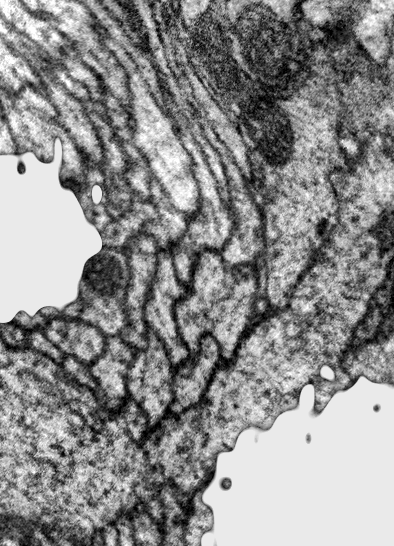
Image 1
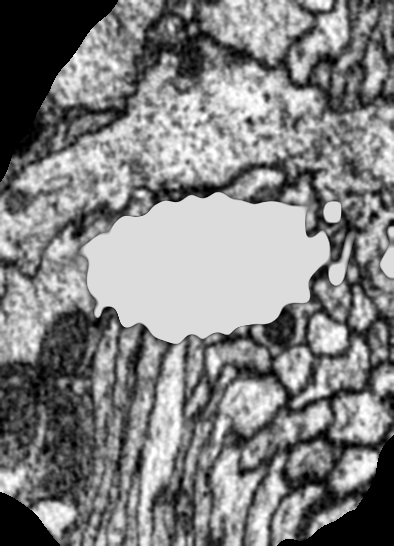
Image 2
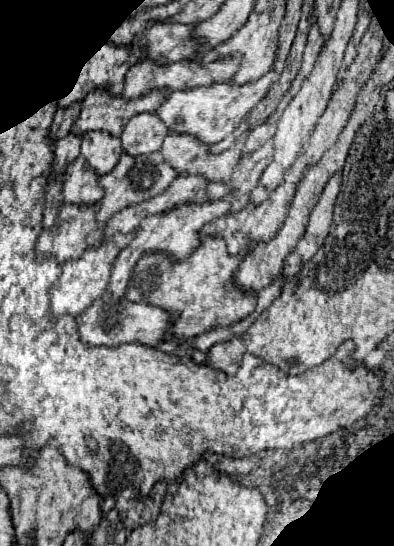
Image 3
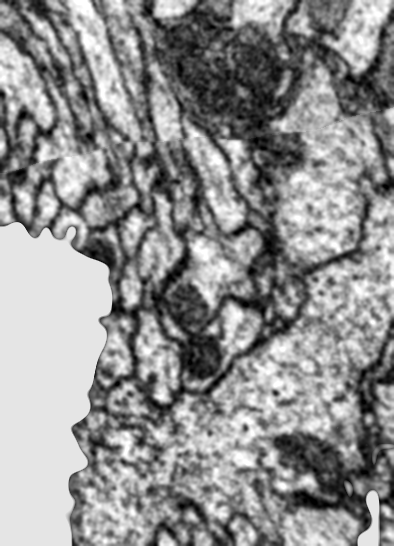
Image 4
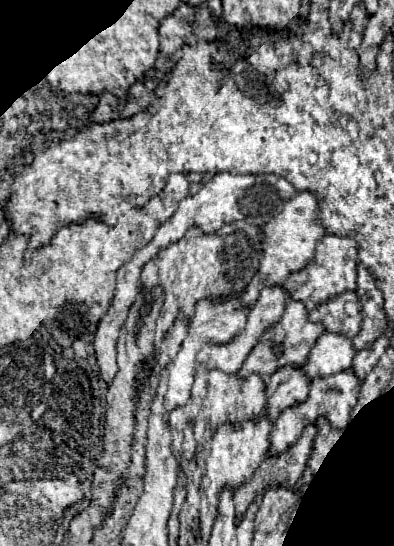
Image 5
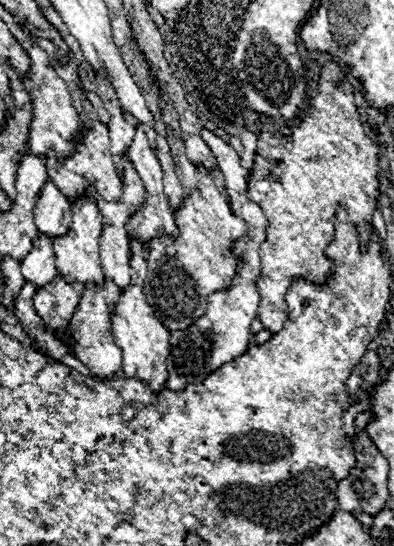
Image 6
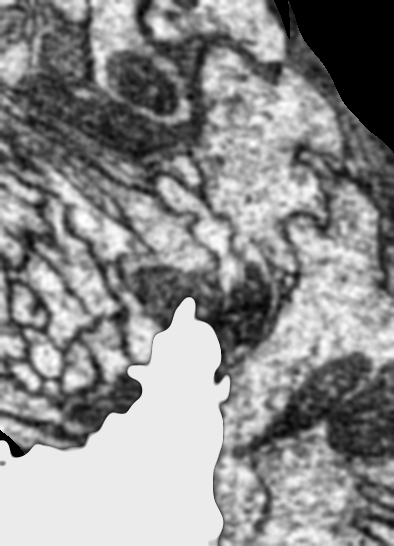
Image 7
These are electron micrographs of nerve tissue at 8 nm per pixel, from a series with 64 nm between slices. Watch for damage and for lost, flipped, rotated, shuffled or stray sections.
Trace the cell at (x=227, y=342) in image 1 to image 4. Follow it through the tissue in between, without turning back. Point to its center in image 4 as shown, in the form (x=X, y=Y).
(x=215, y=266)

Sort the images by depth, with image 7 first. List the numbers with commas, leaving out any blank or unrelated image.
7, 6, 5, 4, 3, 2, 1

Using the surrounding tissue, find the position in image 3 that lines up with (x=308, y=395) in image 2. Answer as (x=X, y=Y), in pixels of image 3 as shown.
(x=132, y=109)

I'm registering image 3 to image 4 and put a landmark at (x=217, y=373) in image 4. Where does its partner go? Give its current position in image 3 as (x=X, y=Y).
(x=108, y=337)

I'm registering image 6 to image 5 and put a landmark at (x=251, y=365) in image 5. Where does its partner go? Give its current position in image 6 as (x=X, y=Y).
(x=97, y=224)

